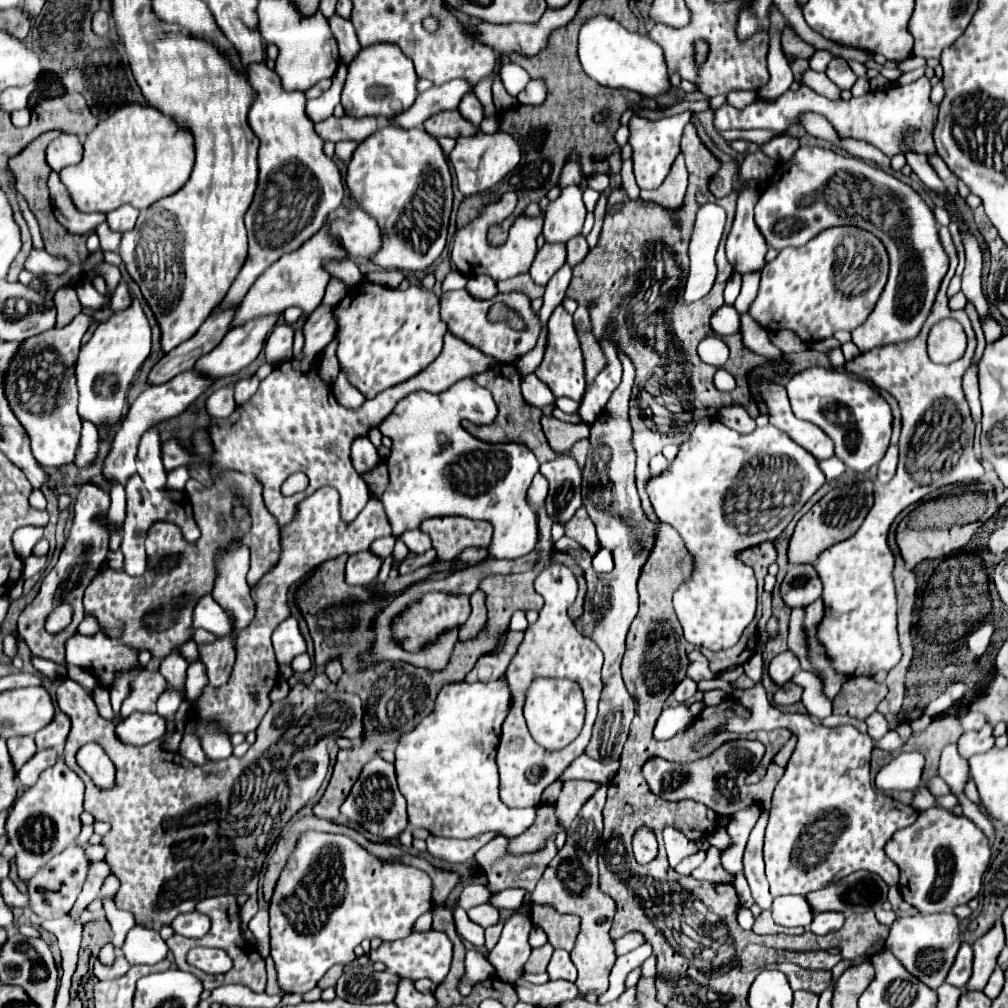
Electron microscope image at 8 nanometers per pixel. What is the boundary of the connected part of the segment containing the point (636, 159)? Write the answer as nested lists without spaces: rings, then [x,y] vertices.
[[[683,111],[673,117],[665,117],[661,121],[651,121],[641,115],[633,115],[629,121],[629,145],[633,149],[633,173],[637,179],[637,185],[641,189],[657,189],[663,179],[667,177],[675,157],[681,153],[679,141],[685,123],[691,119],[689,111]]]

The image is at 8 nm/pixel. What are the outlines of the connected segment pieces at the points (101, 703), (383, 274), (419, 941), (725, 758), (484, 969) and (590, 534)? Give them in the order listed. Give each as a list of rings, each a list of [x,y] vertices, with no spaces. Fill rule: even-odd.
[[[103,687],[95,689],[93,699],[100,715],[107,720],[114,720],[115,713],[110,704],[109,690]]]
[[[385,269],[385,271],[377,271],[377,273],[371,273],[369,275],[371,281],[379,283],[379,285],[385,285],[385,287],[397,287],[401,281],[403,281],[403,273],[397,271],[397,269]]]
[[[427,931],[427,933],[411,933],[407,939],[397,939],[391,943],[381,943],[379,949],[371,951],[371,959],[373,961],[381,961],[387,965],[387,971],[397,973],[401,977],[409,977],[413,981],[417,979],[429,979],[433,983],[441,983],[445,979],[445,975],[449,973],[449,965],[451,965],[451,941],[445,933],[439,931]]]
[[[735,739],[727,741],[721,747],[717,747],[711,755],[701,757],[693,763],[671,763],[661,757],[653,757],[643,765],[643,777],[651,787],[651,793],[663,795],[667,801],[683,801],[693,799],[709,809],[713,809],[717,815],[725,815],[723,809],[731,809],[731,791],[737,791],[741,785],[745,785],[745,775],[751,771],[751,763],[757,763],[763,757],[763,745],[759,741],[749,739]]]
[[[469,949],[465,955],[465,977],[461,979],[459,991],[461,995],[469,995],[471,987],[477,981],[483,981],[493,975],[493,965],[485,959],[485,955],[477,949]]]
[[[583,507],[577,511],[575,517],[565,524],[565,535],[575,539],[589,553],[599,551],[595,525]]]

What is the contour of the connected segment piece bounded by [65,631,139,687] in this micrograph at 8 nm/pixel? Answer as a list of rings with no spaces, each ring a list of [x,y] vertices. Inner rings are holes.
[[[103,631],[93,637],[73,635],[65,642],[65,655],[69,665],[89,667],[103,687],[111,687],[125,671],[139,667],[137,651],[111,641]]]

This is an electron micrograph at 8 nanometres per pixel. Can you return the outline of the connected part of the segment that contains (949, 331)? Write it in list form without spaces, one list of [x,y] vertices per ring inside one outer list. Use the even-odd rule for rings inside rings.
[[[943,319],[929,333],[929,357],[933,363],[951,363],[965,351],[967,339],[963,327],[955,319]]]

